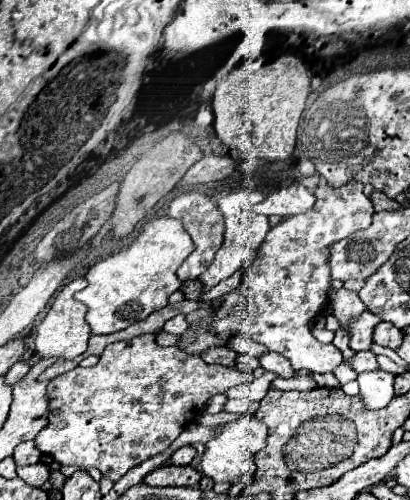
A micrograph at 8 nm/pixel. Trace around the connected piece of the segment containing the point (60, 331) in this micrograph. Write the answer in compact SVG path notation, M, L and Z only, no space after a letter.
M74 279L68 285L62 287L62 291L56 295L50 311L46 313L46 317L42 319L38 331L36 331L36 351L42 359L48 357L56 357L56 359L74 359L78 355L82 355L86 351L86 343L90 339L90 329L88 323L84 321L84 305L78 303L74 299L74 293L82 291L84 287L88 287L86 279Z

